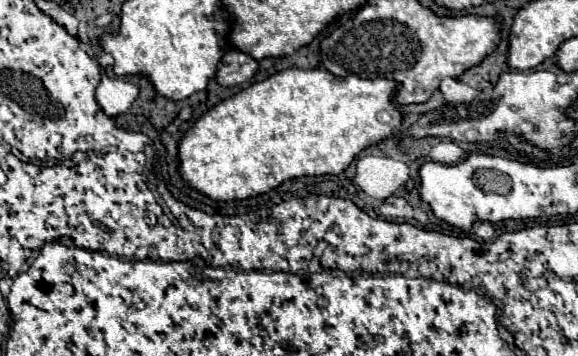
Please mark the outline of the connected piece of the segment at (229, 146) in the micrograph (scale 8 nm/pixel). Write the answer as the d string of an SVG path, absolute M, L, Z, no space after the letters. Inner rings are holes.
M323 67L279 71L201 115L179 143L181 177L191 189L209 195L213 201L231 201L267 193L293 177L343 173L363 149L389 139L393 129L401 125L403 113L393 101L397 89L399 85L389 79L337 77Z

